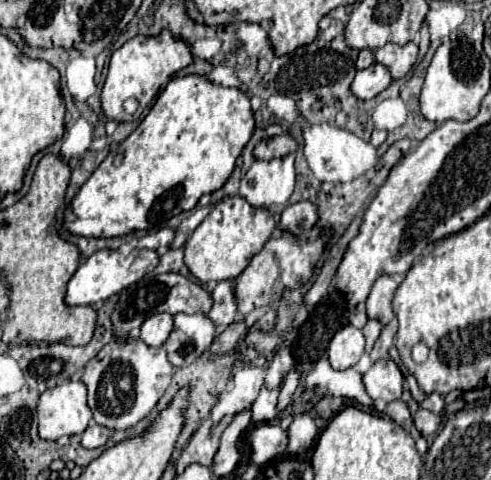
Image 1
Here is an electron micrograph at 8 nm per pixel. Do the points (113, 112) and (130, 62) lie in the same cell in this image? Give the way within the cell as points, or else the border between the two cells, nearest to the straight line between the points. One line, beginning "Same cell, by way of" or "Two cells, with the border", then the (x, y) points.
Same cell, by way of (117, 85)

